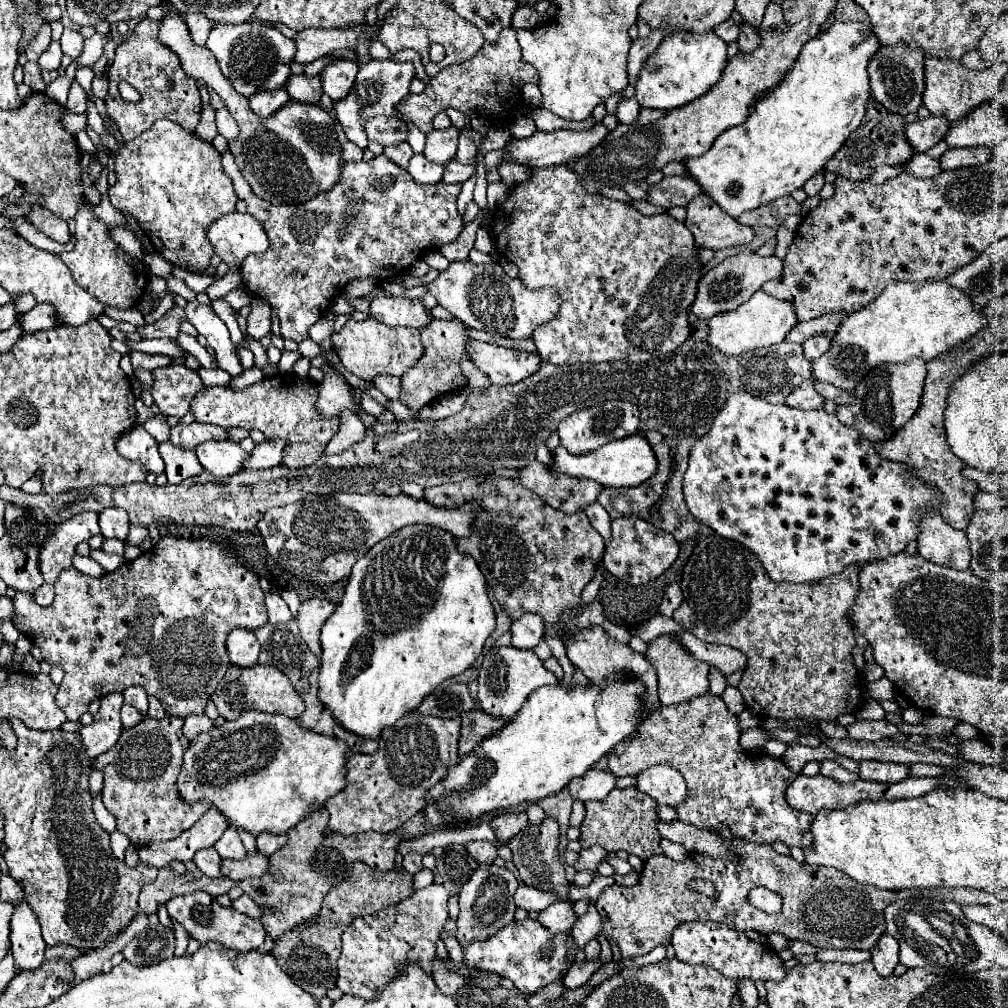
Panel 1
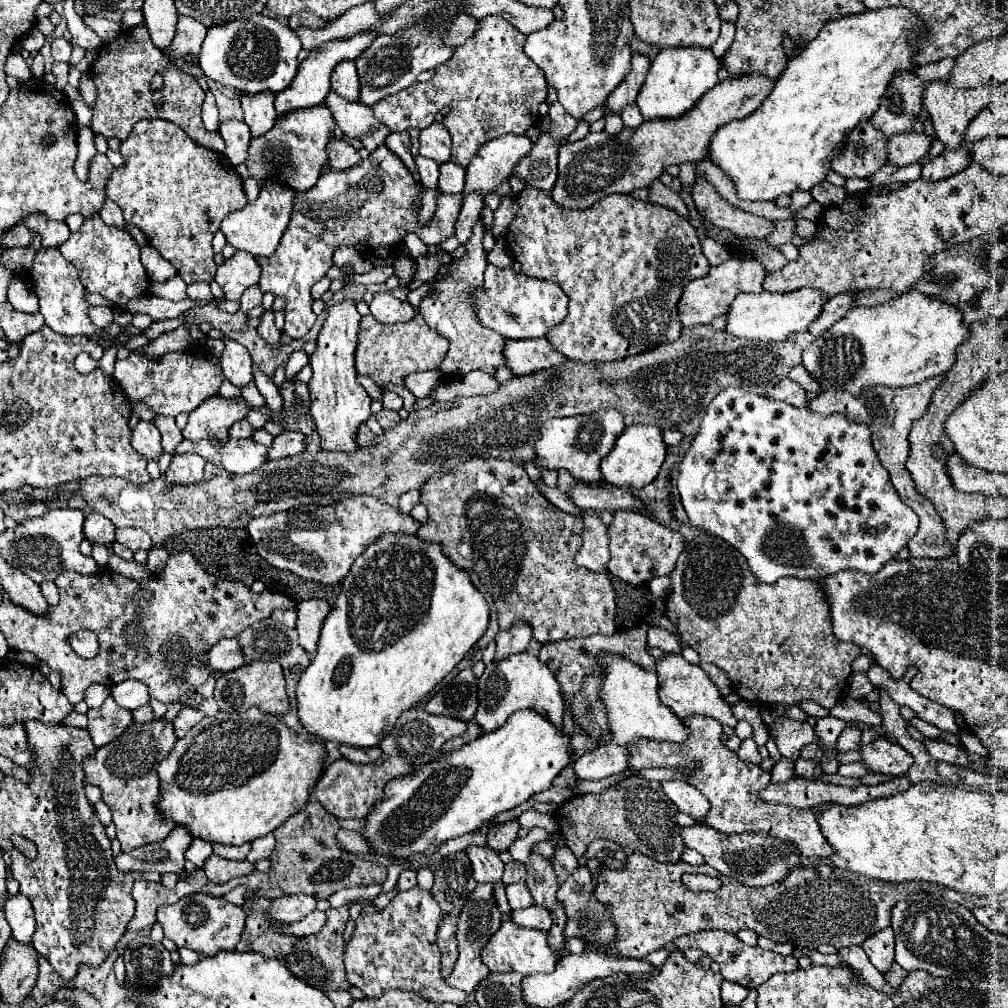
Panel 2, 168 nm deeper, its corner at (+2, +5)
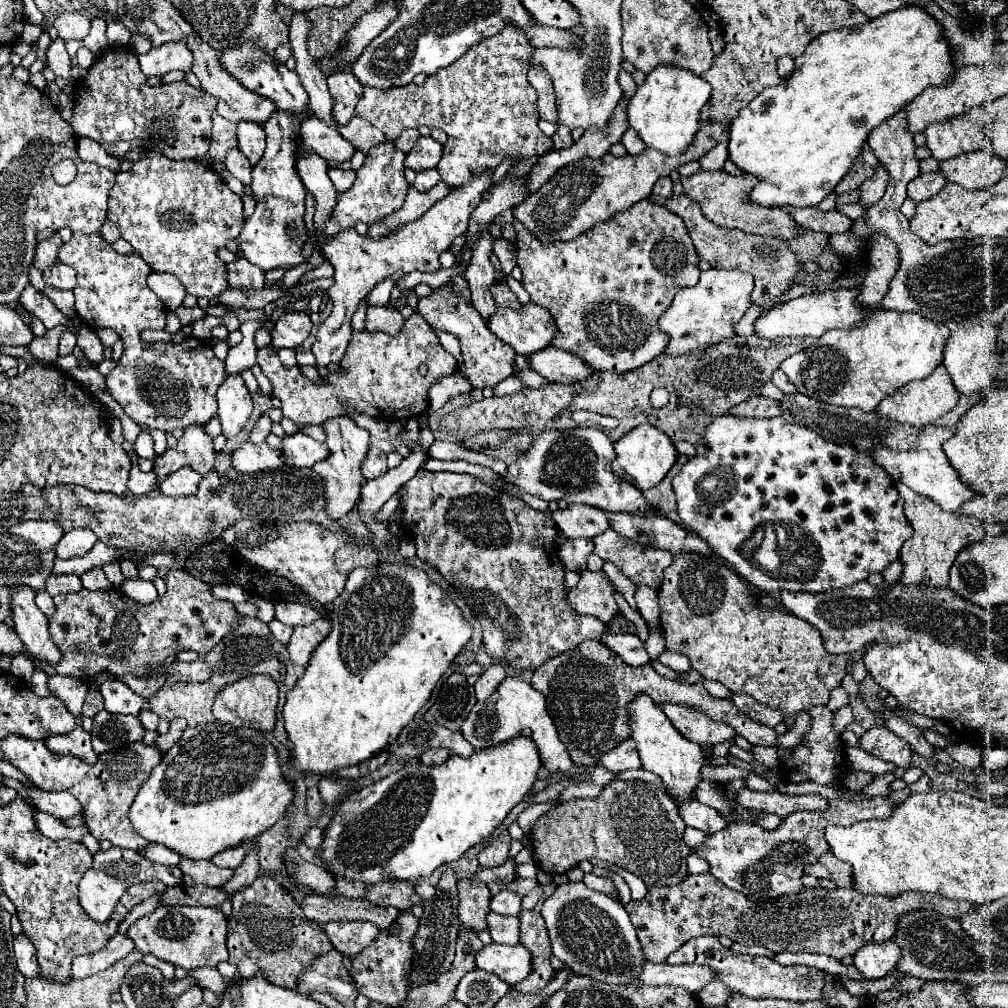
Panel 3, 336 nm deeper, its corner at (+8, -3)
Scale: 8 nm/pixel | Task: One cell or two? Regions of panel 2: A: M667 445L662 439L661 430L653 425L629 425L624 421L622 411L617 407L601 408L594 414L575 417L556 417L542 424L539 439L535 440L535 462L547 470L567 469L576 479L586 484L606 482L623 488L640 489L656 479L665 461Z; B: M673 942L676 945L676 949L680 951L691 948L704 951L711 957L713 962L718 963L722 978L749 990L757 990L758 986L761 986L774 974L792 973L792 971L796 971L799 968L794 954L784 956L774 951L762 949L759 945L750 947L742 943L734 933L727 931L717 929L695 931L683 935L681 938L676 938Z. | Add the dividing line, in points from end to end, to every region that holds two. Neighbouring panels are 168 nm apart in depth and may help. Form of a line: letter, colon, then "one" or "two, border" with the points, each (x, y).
A: two, border (627, 426), (615, 439), (613, 445), (599, 463), (599, 470), (603, 481)
B: one

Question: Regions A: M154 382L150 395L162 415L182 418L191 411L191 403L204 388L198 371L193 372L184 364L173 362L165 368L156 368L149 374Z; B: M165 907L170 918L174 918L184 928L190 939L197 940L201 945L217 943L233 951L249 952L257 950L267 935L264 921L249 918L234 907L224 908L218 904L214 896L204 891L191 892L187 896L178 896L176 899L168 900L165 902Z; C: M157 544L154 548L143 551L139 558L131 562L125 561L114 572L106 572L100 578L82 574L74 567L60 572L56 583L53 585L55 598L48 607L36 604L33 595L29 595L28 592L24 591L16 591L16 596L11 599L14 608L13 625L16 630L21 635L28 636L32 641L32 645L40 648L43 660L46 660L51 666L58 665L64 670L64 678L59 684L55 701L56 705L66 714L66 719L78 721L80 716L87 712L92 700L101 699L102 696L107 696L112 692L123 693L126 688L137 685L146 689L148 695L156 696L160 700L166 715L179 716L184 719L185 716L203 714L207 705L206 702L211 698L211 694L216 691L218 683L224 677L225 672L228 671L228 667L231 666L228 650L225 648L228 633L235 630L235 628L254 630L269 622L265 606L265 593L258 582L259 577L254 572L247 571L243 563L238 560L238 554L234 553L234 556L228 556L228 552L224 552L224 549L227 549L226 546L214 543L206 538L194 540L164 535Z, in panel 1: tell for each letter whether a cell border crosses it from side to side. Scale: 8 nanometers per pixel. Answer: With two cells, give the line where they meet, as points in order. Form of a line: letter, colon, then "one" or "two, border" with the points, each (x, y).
A: one
B: one
C: one

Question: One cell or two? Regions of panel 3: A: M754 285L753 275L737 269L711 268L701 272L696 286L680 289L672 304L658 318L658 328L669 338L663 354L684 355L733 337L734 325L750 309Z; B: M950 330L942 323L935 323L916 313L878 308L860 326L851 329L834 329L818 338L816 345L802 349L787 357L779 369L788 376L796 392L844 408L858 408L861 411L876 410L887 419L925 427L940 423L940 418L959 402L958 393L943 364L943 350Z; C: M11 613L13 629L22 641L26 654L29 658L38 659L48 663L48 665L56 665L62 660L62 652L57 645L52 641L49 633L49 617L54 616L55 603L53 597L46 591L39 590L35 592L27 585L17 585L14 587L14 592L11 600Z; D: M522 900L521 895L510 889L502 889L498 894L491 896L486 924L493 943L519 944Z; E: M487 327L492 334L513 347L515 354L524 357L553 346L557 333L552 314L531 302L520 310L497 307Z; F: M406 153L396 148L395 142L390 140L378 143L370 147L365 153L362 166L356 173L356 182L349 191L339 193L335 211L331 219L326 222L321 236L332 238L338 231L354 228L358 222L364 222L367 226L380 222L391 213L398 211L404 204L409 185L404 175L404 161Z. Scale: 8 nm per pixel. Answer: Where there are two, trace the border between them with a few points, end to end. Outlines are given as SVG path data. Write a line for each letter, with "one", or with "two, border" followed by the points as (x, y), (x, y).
A: one
B: two, border (942, 364), (926, 377), (903, 384), (893, 394), (885, 397), (875, 409)
C: two, border (35, 592), (34, 602), (47, 618)
D: two, border (490, 911), (504, 914), (518, 916)
E: one
F: one

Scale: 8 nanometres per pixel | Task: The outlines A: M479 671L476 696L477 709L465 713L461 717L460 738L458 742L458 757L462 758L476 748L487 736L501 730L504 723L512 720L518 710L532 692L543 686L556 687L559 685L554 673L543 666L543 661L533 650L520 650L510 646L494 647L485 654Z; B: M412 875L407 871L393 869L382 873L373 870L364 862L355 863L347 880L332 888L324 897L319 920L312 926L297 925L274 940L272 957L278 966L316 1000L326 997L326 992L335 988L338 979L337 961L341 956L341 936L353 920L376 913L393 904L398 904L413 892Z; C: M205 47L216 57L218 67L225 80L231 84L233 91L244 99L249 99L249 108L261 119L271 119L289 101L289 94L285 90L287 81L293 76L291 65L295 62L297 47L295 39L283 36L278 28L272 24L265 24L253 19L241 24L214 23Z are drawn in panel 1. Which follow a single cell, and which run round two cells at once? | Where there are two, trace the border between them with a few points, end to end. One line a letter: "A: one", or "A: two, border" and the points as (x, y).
A: two, border (477, 709), (495, 718), (505, 718), (507, 720)
B: one
C: two, border (284, 87), (277, 87), (274, 90), (257, 91), (249, 99)

